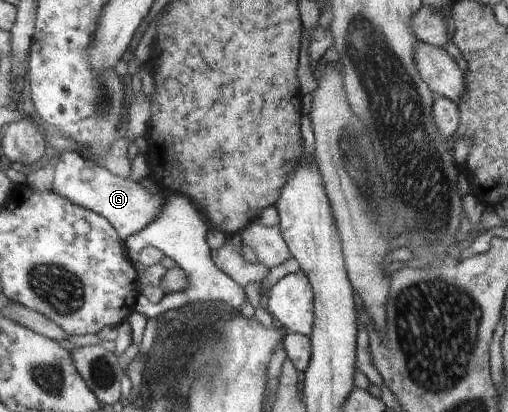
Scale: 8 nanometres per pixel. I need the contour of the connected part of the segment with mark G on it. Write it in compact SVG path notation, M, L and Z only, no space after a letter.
M62 152L56 157L54 164L56 168L52 191L84 209L105 217L123 242L150 225L174 195L166 191L163 185L160 185L161 196L154 195L152 191L142 186L140 181L115 176L105 167L83 158L78 152Z

